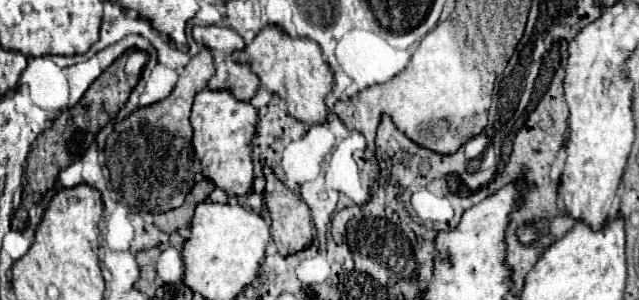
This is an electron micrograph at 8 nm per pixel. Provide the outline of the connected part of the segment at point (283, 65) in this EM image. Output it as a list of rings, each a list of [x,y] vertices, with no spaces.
[[[265,26],[245,50],[235,52],[233,60],[239,64],[249,64],[259,76],[261,86],[287,102],[289,114],[309,126],[323,124],[327,118],[325,96],[333,86],[333,72],[327,62],[323,62],[321,48],[317,42],[307,38],[293,38],[279,26]]]

